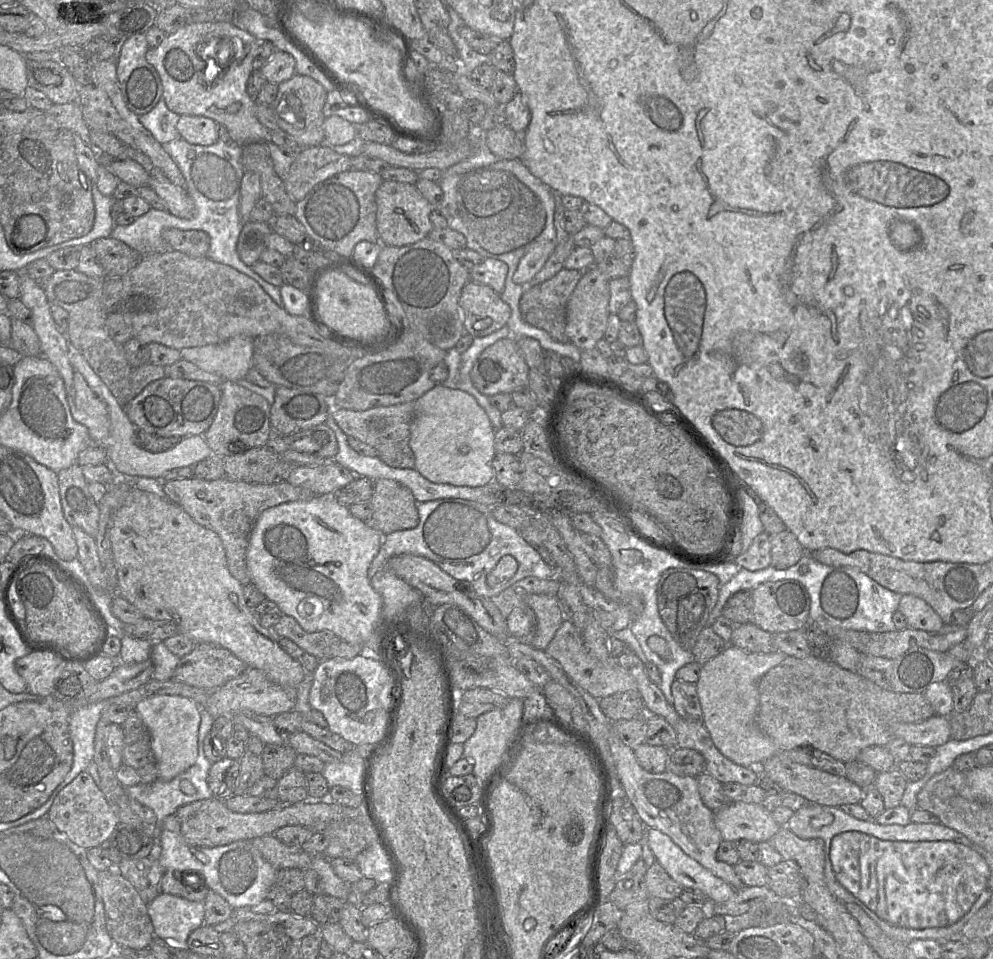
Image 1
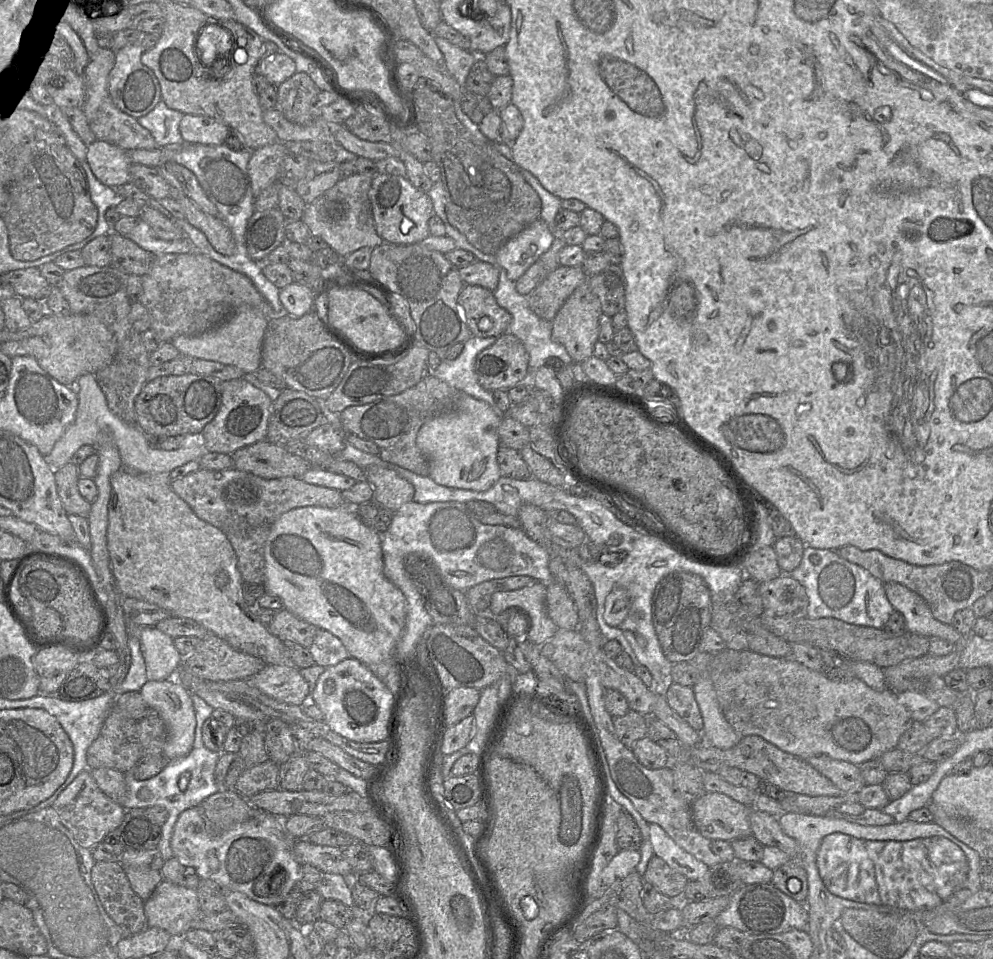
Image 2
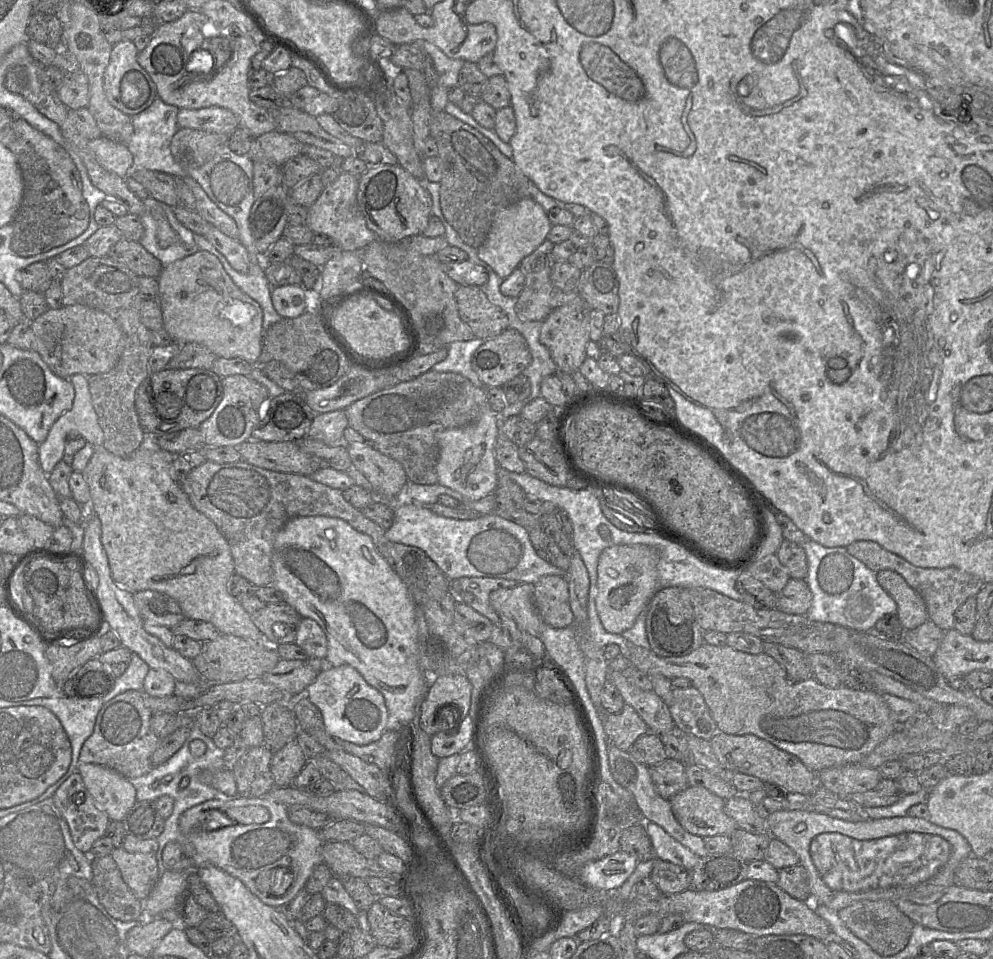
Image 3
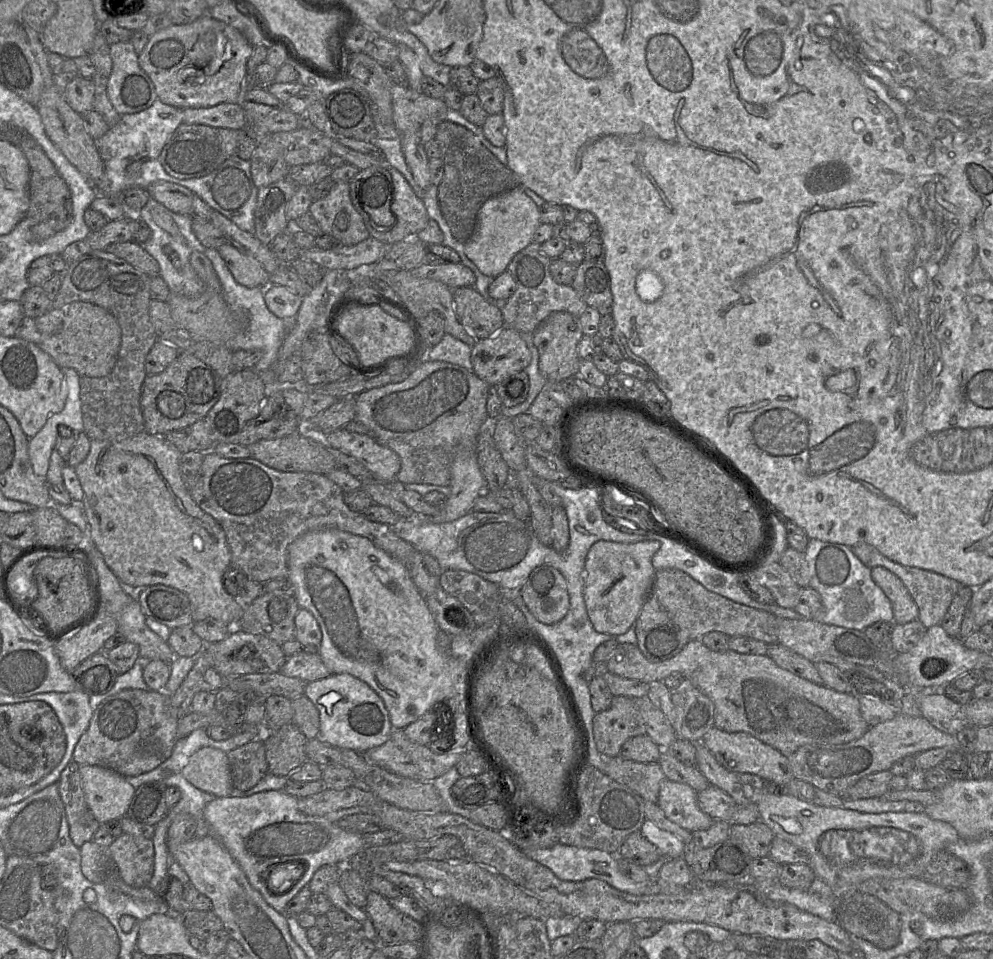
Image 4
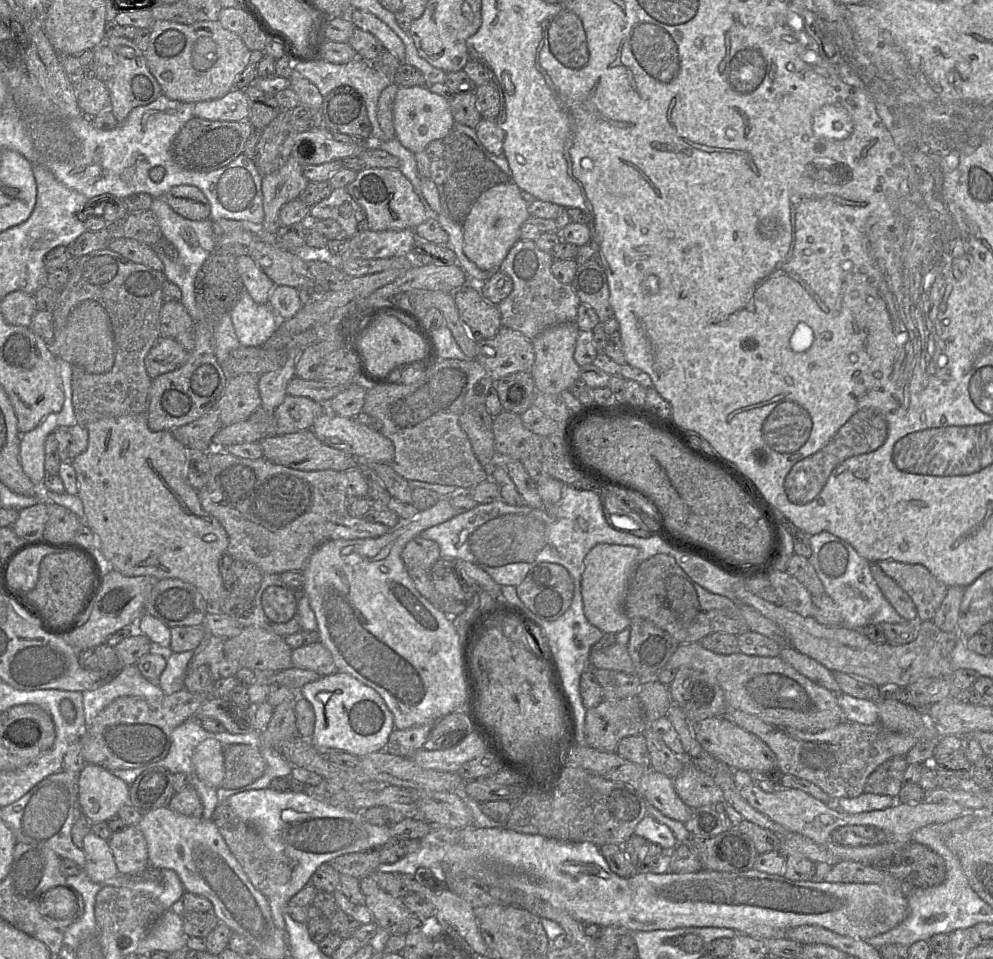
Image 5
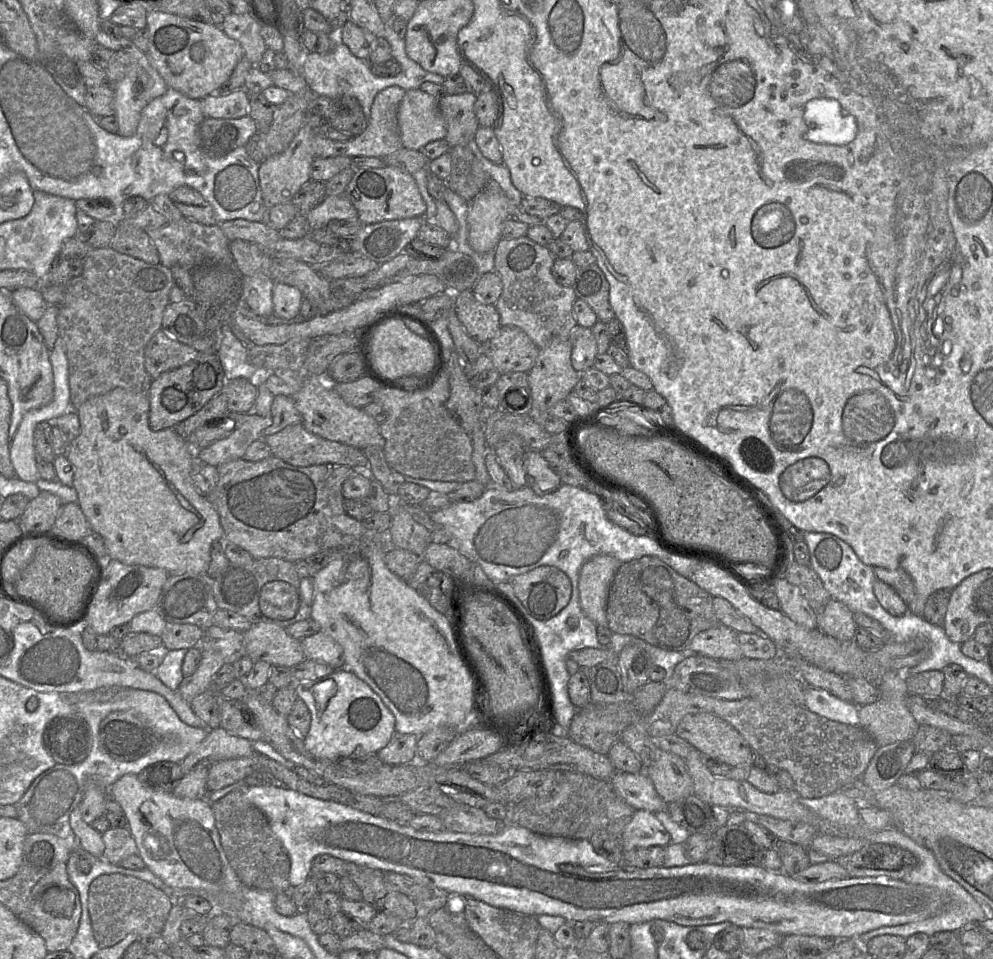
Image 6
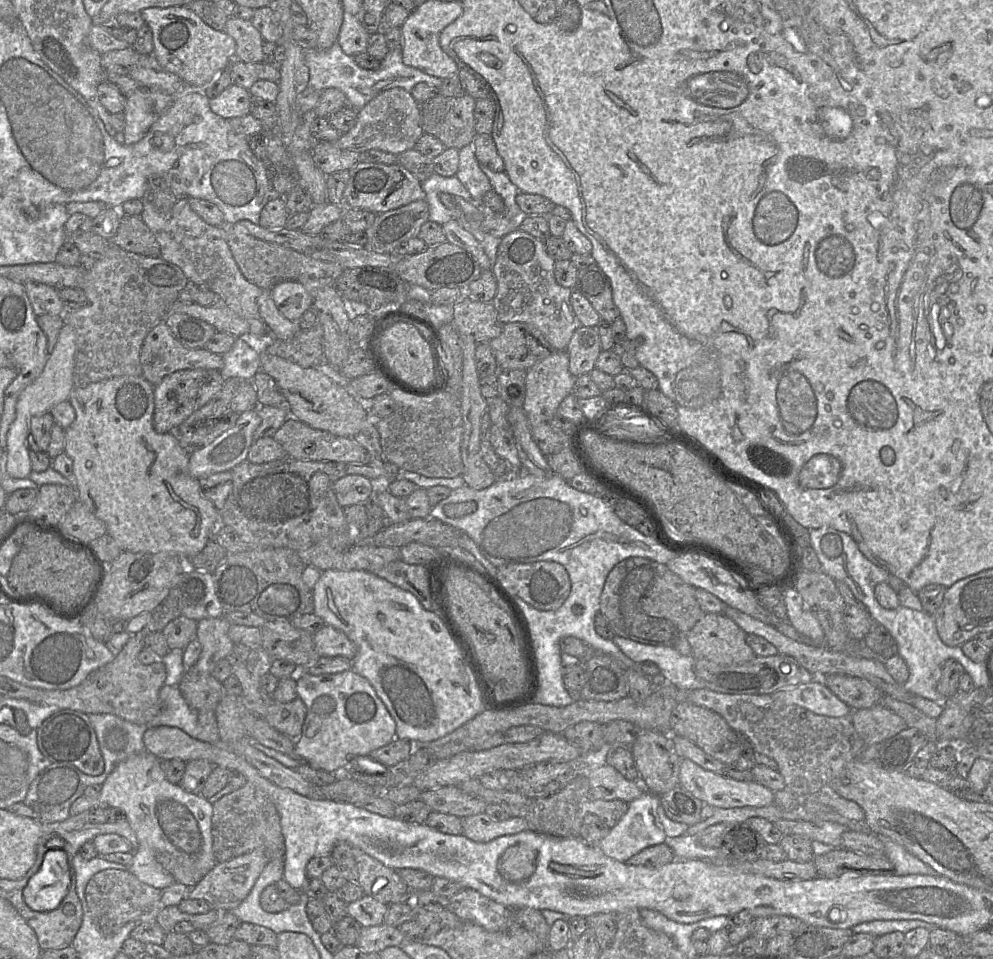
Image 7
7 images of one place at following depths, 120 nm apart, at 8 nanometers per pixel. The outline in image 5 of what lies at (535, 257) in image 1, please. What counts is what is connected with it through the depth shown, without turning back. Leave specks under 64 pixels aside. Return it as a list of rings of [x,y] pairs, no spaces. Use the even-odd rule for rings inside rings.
[[[512,181],[484,191],[463,224],[463,251],[478,268],[497,271],[511,247],[519,240],[520,229],[530,217],[521,189]]]

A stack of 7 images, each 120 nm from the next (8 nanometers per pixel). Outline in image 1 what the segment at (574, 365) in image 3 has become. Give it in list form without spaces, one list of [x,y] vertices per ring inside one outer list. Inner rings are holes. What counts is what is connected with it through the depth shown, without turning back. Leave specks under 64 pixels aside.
[[[592,266],[582,272],[582,277],[573,290],[566,308],[566,334],[581,352],[596,348],[607,328],[609,312],[609,281],[604,273]]]

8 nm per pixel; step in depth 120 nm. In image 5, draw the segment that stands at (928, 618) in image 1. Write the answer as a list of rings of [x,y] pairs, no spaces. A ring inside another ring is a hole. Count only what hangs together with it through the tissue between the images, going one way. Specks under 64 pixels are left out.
[[[870,563],[871,574],[885,598],[896,612],[908,621],[917,620],[917,608],[911,597],[876,564]]]

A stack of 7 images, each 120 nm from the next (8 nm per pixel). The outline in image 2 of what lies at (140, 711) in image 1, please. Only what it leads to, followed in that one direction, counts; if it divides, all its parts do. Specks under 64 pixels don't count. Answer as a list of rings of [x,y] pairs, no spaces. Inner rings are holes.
[[[176,679],[156,681],[148,680],[140,689],[144,701],[156,712],[165,723],[168,738],[163,754],[168,760],[187,756],[193,749],[196,729],[196,715],[191,693]]]

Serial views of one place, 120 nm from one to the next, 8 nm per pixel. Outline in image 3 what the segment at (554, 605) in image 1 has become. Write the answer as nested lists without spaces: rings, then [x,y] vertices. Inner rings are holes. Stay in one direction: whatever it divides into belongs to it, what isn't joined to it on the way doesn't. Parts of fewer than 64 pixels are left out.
[[[530,583],[499,589],[490,594],[490,604],[496,611],[512,619],[520,631],[539,635],[542,620],[534,605],[533,590],[534,584]]]

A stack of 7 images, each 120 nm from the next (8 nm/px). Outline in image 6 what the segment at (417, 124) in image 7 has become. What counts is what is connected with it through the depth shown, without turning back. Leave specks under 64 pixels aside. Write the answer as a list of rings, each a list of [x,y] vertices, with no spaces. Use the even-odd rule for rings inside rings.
[[[389,86],[378,92],[371,106],[370,117],[367,120],[365,130],[349,140],[332,140],[315,133],[313,139],[314,158],[333,156],[347,156],[350,158],[355,156],[384,157],[402,148],[397,113],[405,92],[406,90],[399,86]]]

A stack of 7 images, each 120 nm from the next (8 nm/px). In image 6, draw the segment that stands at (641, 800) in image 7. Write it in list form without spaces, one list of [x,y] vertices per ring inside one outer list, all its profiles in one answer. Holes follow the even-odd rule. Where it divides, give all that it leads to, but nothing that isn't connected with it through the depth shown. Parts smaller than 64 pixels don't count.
[[[647,810],[635,811],[620,835],[620,840],[623,852],[650,846],[666,847],[671,843],[669,832],[657,819],[655,813]]]

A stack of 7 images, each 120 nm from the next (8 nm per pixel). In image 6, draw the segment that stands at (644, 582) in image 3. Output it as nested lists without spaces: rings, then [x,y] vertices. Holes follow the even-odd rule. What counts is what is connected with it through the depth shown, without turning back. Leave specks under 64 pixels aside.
[[[598,554],[582,565],[579,572],[580,606],[597,626],[608,626],[606,606],[610,586],[621,562],[612,555]]]

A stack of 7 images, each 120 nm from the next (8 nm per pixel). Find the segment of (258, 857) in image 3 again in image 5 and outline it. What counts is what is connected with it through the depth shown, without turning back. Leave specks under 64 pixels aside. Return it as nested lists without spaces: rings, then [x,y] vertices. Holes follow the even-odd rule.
[[[271,788],[254,789],[232,795],[226,802],[240,819],[249,824],[260,834],[265,845],[276,859],[290,864],[292,869],[290,880],[276,895],[270,896],[267,899],[273,922],[282,932],[285,930],[283,914],[286,906],[289,904],[291,898],[310,882],[313,873],[319,866],[341,855],[362,852],[385,844],[392,839],[389,827],[368,823],[363,818],[362,811],[353,811],[331,805],[325,799],[316,797],[305,791],[281,792]]]

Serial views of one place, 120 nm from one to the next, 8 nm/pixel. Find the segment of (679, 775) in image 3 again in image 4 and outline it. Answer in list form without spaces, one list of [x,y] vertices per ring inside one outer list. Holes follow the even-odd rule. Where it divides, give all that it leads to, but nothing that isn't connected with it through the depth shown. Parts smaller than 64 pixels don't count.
[[[620,755],[605,760],[605,774],[652,803],[657,803],[660,784],[666,779],[658,762],[640,763]]]

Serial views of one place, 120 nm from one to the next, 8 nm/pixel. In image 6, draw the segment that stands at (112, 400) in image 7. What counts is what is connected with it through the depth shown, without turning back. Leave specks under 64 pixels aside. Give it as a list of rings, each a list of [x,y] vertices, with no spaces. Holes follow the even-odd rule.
[[[124,388],[114,390],[81,404],[76,410],[80,421],[80,433],[67,444],[65,454],[73,469],[73,488],[78,495],[78,505],[90,524],[92,531],[100,534],[104,540],[107,559],[117,560],[125,565],[141,565],[161,568],[170,575],[207,574],[211,560],[211,547],[224,538],[220,516],[208,498],[195,486],[193,481],[194,449],[180,437],[174,429],[152,431],[149,427],[149,398],[146,394],[132,392]]]

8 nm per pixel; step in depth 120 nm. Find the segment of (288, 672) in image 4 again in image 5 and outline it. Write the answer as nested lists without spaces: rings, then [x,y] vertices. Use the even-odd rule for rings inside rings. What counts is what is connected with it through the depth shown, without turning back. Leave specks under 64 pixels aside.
[[[320,641],[294,649],[292,665],[295,668],[315,671],[320,676],[338,671],[332,654]]]

